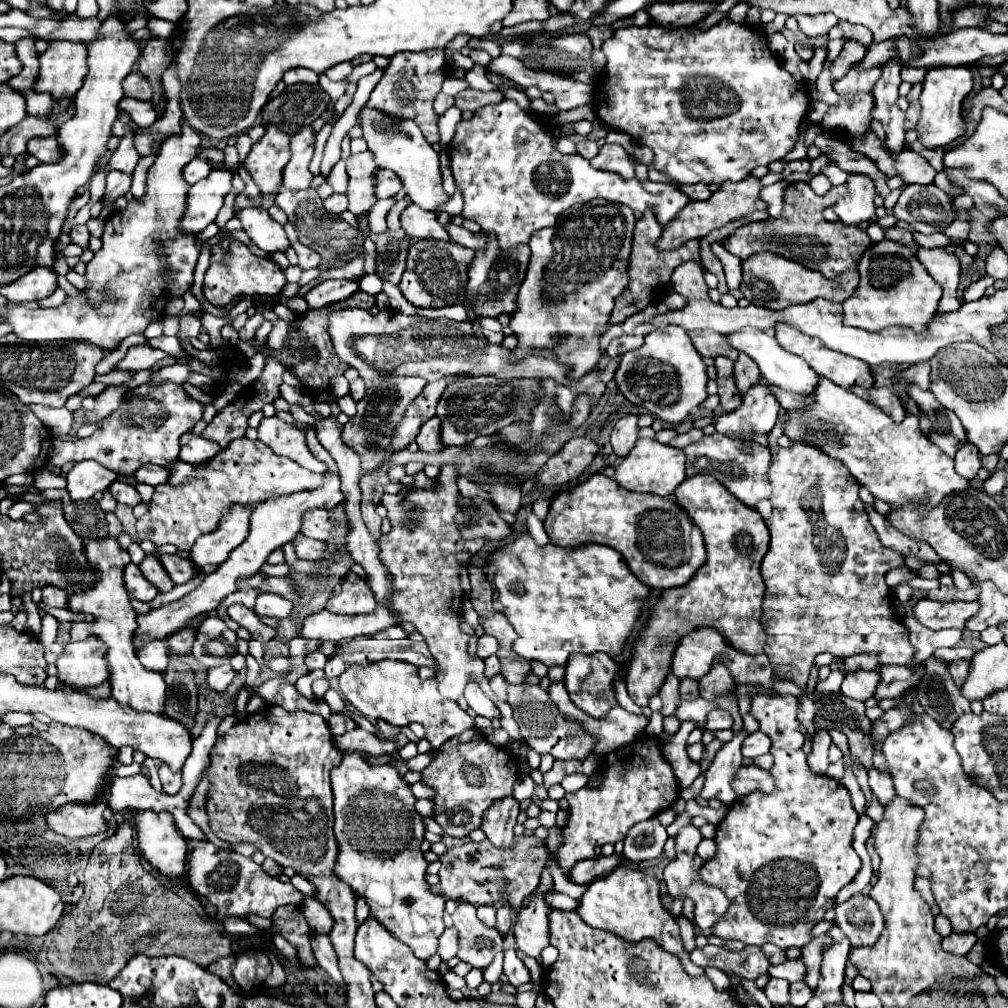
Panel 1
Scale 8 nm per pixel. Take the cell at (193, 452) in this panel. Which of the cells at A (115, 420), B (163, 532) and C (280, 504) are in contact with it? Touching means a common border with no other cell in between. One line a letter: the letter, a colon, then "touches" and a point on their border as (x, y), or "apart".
A: touches (179, 443)
B: touches (203, 464)
C: apart

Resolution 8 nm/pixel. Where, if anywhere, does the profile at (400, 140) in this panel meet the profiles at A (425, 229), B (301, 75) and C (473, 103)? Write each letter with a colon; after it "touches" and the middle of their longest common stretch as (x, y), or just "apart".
A: touches (423, 208)
B: apart
C: apart

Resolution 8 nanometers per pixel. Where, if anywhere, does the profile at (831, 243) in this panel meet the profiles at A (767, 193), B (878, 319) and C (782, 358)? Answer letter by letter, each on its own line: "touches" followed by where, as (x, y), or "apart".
A: touches (782, 202)
B: touches (864, 252)
C: apart

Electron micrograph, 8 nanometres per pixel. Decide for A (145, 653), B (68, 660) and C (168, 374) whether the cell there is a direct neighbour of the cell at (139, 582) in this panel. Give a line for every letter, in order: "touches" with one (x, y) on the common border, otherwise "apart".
A: apart
B: apart
C: apart

